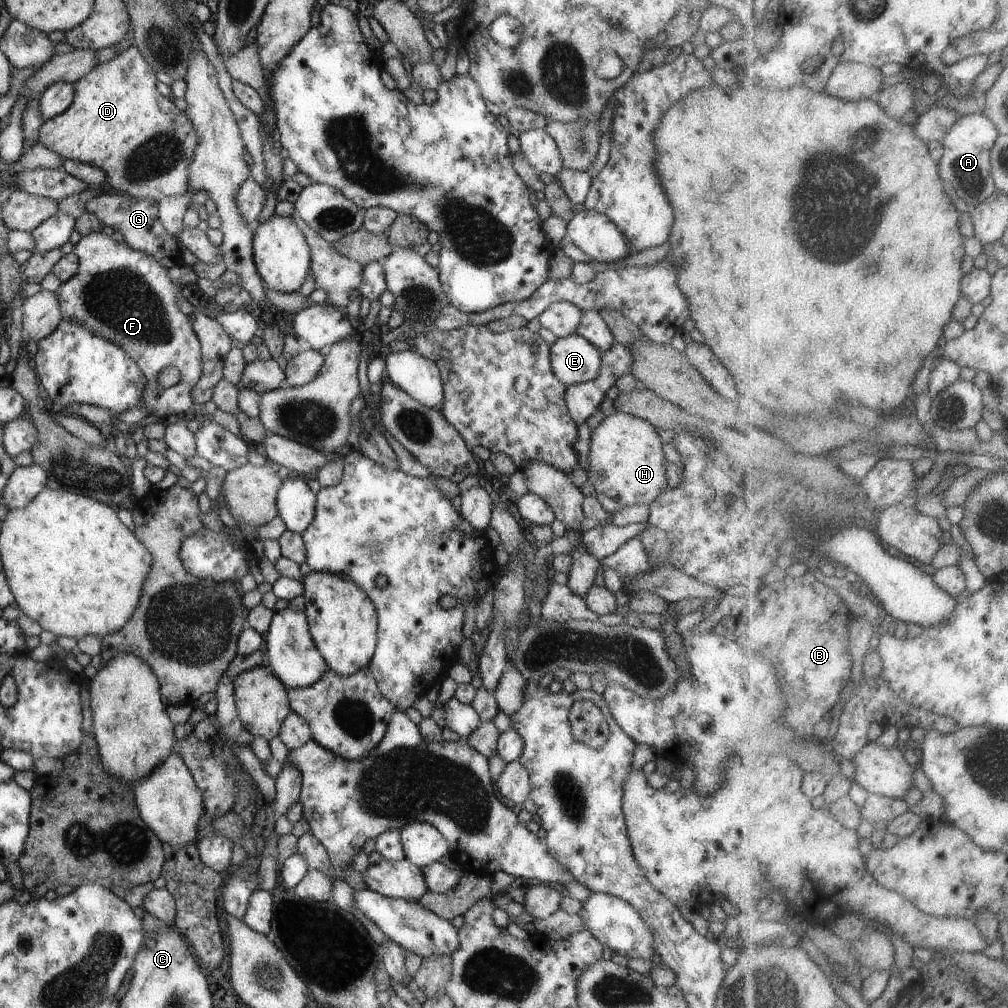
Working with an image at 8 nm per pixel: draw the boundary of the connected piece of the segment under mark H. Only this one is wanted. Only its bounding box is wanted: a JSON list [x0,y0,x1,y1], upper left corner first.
[585,412,668,506]

